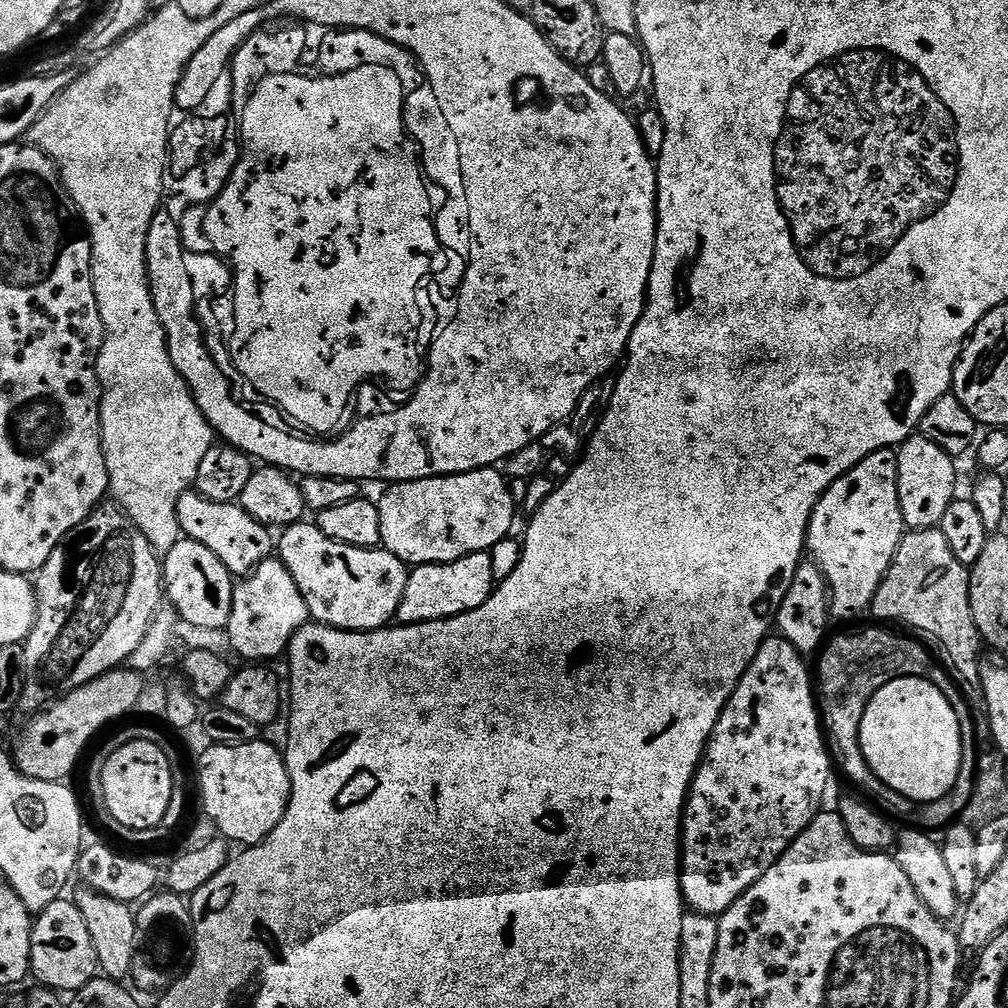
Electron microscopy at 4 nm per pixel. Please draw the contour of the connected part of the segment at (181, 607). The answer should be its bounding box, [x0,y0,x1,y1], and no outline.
[163,538,234,630]

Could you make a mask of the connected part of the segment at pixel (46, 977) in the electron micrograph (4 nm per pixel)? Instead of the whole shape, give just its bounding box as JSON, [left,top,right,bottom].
[30,898,100,994]

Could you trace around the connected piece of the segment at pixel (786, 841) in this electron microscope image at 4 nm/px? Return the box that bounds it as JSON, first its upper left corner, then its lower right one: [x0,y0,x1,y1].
[680,634,834,918]

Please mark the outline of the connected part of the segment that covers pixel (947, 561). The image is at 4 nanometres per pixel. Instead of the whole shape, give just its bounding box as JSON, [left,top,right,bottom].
[870,527,982,686]

